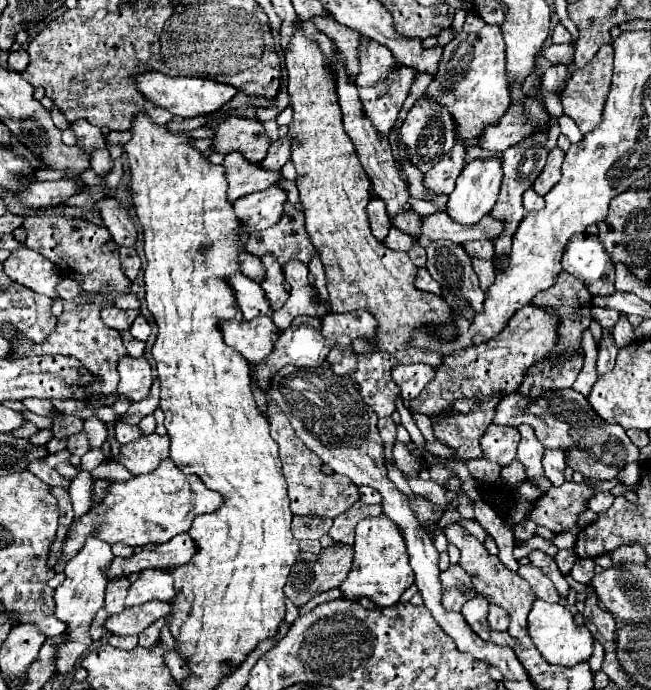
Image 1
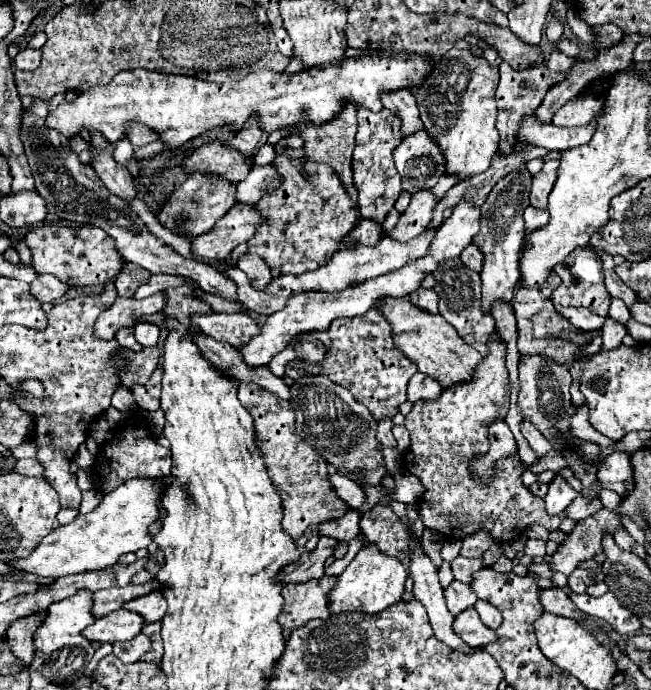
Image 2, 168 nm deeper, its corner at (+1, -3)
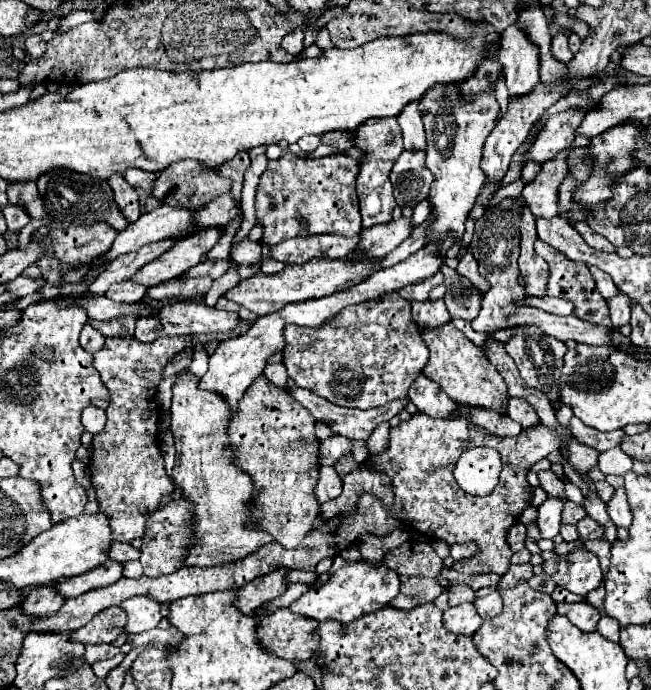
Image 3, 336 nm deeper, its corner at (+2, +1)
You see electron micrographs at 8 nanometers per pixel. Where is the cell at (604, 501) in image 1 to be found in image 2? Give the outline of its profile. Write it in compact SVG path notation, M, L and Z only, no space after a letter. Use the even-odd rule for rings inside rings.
M575 497L573 503L565 509L565 515L573 521L581 521L585 517L595 515L601 509L601 501L599 499L585 499L585 497Z

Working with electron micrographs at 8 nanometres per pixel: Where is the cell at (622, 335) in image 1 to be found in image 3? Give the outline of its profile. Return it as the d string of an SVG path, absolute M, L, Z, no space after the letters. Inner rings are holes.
M590 267L590 271L592 271L592 275L594 275L596 289L598 289L606 299L612 299L612 297L616 297L616 293L620 293L620 289L614 285L614 281L612 281L604 271L594 269L594 267Z

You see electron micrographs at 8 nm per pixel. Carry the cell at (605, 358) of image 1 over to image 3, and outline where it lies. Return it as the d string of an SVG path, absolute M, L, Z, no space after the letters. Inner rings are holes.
M616 295L612 299L608 299L608 307L610 307L610 317L612 317L612 327L620 329L622 325L626 325L630 321L630 299L628 295Z

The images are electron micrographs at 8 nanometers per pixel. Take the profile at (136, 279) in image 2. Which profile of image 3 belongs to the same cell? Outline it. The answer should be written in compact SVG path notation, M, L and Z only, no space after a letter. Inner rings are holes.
M124 279L124 281L116 283L114 289L108 289L106 297L112 299L112 301L134 303L134 301L140 301L144 297L144 293L146 293L146 287L144 285L138 285L132 279Z

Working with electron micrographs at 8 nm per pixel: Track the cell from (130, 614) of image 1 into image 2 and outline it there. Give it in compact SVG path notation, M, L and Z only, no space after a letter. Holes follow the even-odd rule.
M119 609L101 619L95 619L95 623L83 631L83 637L97 643L129 641L141 633L141 627L143 627L143 619L137 613Z

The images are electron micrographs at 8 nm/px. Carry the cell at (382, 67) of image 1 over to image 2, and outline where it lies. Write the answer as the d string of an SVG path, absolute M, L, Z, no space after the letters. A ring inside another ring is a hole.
M401 89L395 93L383 93L381 101L393 115L397 115L403 121L401 129L405 137L423 129L423 123L419 119L419 109L417 109L417 103L411 91Z

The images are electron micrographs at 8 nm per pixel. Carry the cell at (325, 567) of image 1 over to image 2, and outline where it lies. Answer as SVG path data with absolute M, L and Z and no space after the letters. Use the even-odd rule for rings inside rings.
M335 577L311 579L301 585L285 585L283 589L283 611L277 621L283 629L293 631L311 619L327 619L327 595L335 587Z

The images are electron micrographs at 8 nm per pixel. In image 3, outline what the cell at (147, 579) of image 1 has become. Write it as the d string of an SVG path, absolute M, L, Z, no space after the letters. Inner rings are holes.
M130 597L122 603L122 609L128 615L126 633L142 633L162 621L162 603L152 597Z

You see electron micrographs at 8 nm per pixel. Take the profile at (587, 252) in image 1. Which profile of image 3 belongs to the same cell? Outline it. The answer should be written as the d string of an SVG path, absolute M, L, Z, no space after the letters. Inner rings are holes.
M536 241L536 253L540 257L544 257L544 261L550 265L550 281L548 281L548 295L552 297L564 297L568 301L574 303L574 315L580 317L582 321L590 321L602 327L612 327L612 321L608 317L608 305L606 299L598 293L594 277L590 273L590 267L586 263L580 261L572 261L568 257L564 257L564 253L560 253L558 249L552 249L552 245L544 243L544 241Z

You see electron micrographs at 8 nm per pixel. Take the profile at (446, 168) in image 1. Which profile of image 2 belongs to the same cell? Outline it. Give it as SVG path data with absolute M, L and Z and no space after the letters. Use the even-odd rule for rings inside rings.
M431 191L415 193L411 197L407 211L397 221L397 225L391 231L381 231L381 233L389 235L397 241L409 241L409 239L417 237L417 233L421 233L421 229L427 229L435 205L437 205L437 199L433 197Z

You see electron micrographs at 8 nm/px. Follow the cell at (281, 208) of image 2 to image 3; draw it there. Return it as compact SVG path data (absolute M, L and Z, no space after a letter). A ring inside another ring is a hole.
M286 153L270 161L256 189L256 223L264 229L260 245L274 247L284 239L316 233L358 235L362 231L362 219L354 189L356 173L356 159L340 153L320 159ZM302 221L306 221L306 225Z

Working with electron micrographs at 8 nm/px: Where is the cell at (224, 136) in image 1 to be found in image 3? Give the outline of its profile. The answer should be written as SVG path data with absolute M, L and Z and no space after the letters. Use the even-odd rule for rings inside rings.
M182 159L182 161L172 163L170 167L166 167L164 171L158 173L158 179L154 181L154 187L152 187L152 195L158 201L170 203L170 205L204 207L208 201L216 199L220 193L230 191L230 187L232 187L232 179L216 173L214 167L206 167L204 163L194 161L194 159Z

